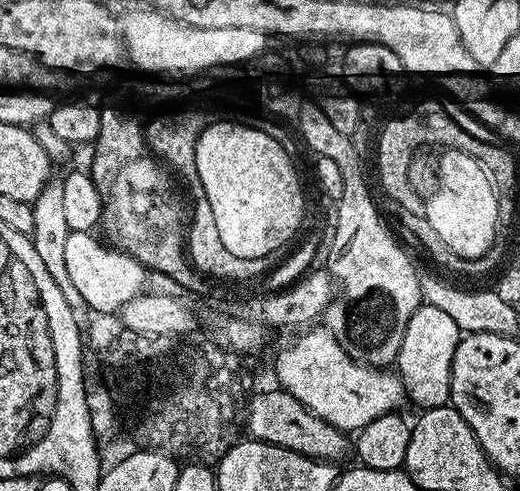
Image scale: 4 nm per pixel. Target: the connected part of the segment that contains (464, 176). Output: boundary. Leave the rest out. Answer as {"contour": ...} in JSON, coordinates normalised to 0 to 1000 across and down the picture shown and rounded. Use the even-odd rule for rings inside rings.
{"contour":[[[873,301],[850,308],[846,312],[848,320],[840,326],[840,385],[833,391],[833,401],[825,407],[825,418],[819,424],[813,424],[815,440],[827,448],[829,458],[837,464],[837,477],[844,477],[846,485],[860,497],[860,501],[869,509],[877,519],[887,521],[890,527],[917,527],[931,513],[937,513],[944,503],[948,487],[952,485],[954,464],[958,460],[956,452],[956,397],[948,393],[948,375],[940,367],[940,356],[931,350],[925,342],[925,328],[915,326],[906,314],[896,310],[885,310]]]}

